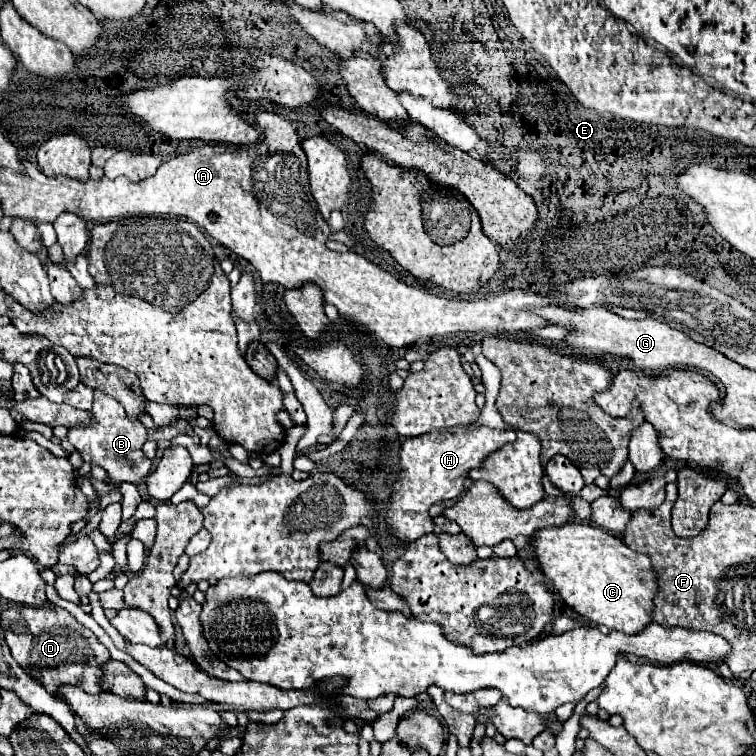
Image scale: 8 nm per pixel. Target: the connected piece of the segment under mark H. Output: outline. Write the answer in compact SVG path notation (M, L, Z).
M458 425L452 429L430 431L420 437L408 437L400 449L400 479L392 493L392 505L388 507L386 521L392 525L392 533L402 541L416 541L418 537L432 533L434 525L428 515L430 505L454 499L464 491L464 483L472 469L482 467L484 459L516 439L514 429L490 429L480 425Z

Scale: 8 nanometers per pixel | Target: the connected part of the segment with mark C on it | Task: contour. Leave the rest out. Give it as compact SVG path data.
M568 523L534 533L534 549L542 571L552 579L568 607L610 631L638 633L652 623L658 579L648 555L632 551L622 539L588 523Z

